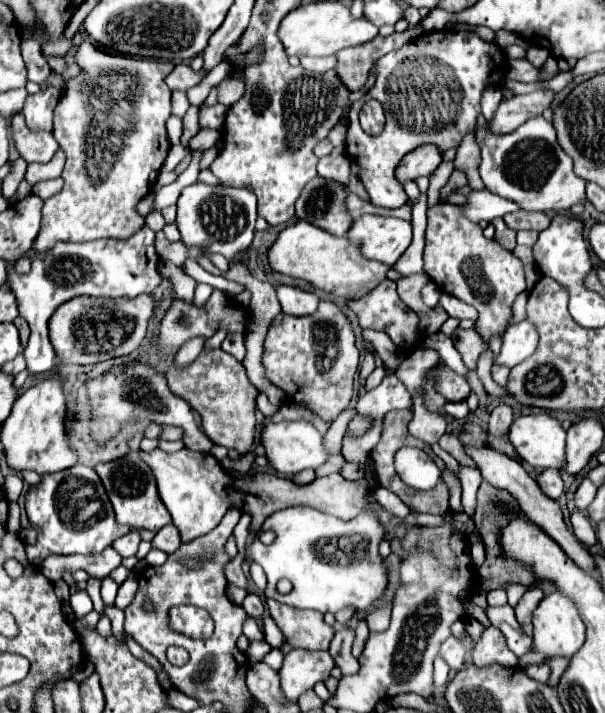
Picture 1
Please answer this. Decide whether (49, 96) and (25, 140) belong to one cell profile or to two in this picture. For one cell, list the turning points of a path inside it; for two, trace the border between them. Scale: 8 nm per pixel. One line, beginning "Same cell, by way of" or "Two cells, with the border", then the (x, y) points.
Two cells, with the border (21, 112), (24, 114), (25, 122), (26, 125), (29, 127), (29, 130), (32, 130), (33, 132), (53, 132)

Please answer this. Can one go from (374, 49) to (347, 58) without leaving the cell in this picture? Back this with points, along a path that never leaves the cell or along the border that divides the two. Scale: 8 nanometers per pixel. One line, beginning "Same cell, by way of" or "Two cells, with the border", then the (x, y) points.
Same cell, by way of (361, 50)

